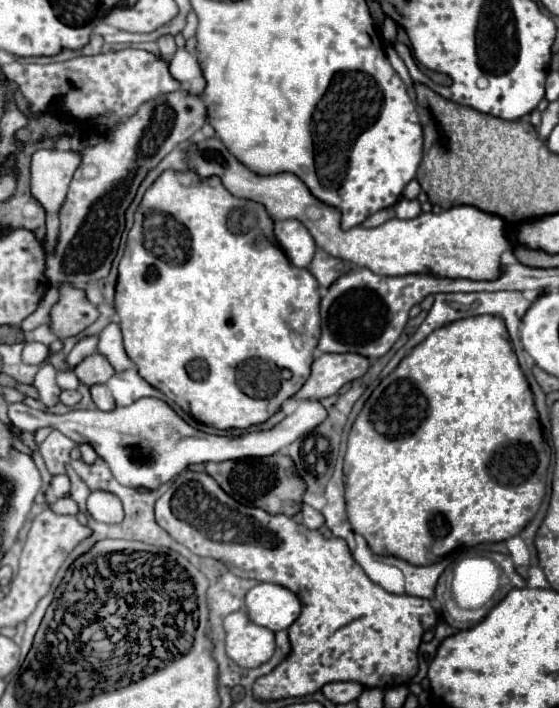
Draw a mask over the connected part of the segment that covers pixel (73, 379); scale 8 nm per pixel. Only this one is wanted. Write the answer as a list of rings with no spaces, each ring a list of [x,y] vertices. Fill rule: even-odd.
[[[59,371],[57,373],[57,385],[61,389],[77,389],[79,387],[79,379],[73,371]]]

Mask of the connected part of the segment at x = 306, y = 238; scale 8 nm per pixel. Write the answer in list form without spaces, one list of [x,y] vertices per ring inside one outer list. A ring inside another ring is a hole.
[[[297,219],[275,221],[275,239],[295,267],[307,267],[315,255],[315,241]]]

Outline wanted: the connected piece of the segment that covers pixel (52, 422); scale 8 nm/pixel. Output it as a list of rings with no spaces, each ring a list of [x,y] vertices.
[[[145,397],[127,407],[117,407],[113,411],[69,411],[65,415],[51,415],[45,411],[37,411],[27,407],[25,403],[9,405],[9,419],[15,427],[35,433],[41,427],[59,429],[63,435],[73,439],[75,443],[89,443],[101,459],[109,465],[113,477],[125,487],[145,487],[157,489],[159,485],[171,481],[189,465],[209,463],[209,461],[229,461],[243,457],[269,457],[279,449],[291,445],[299,437],[309,435],[315,427],[319,427],[327,419],[327,409],[315,399],[299,401],[299,407],[293,415],[285,417],[271,431],[251,431],[239,437],[221,437],[203,433],[191,425],[187,425],[165,401]]]

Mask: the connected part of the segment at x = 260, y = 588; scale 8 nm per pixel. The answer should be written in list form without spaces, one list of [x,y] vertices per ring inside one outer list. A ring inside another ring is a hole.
[[[275,583],[255,585],[249,589],[245,603],[249,619],[261,627],[271,629],[273,633],[289,629],[299,617],[301,609],[297,595]]]

